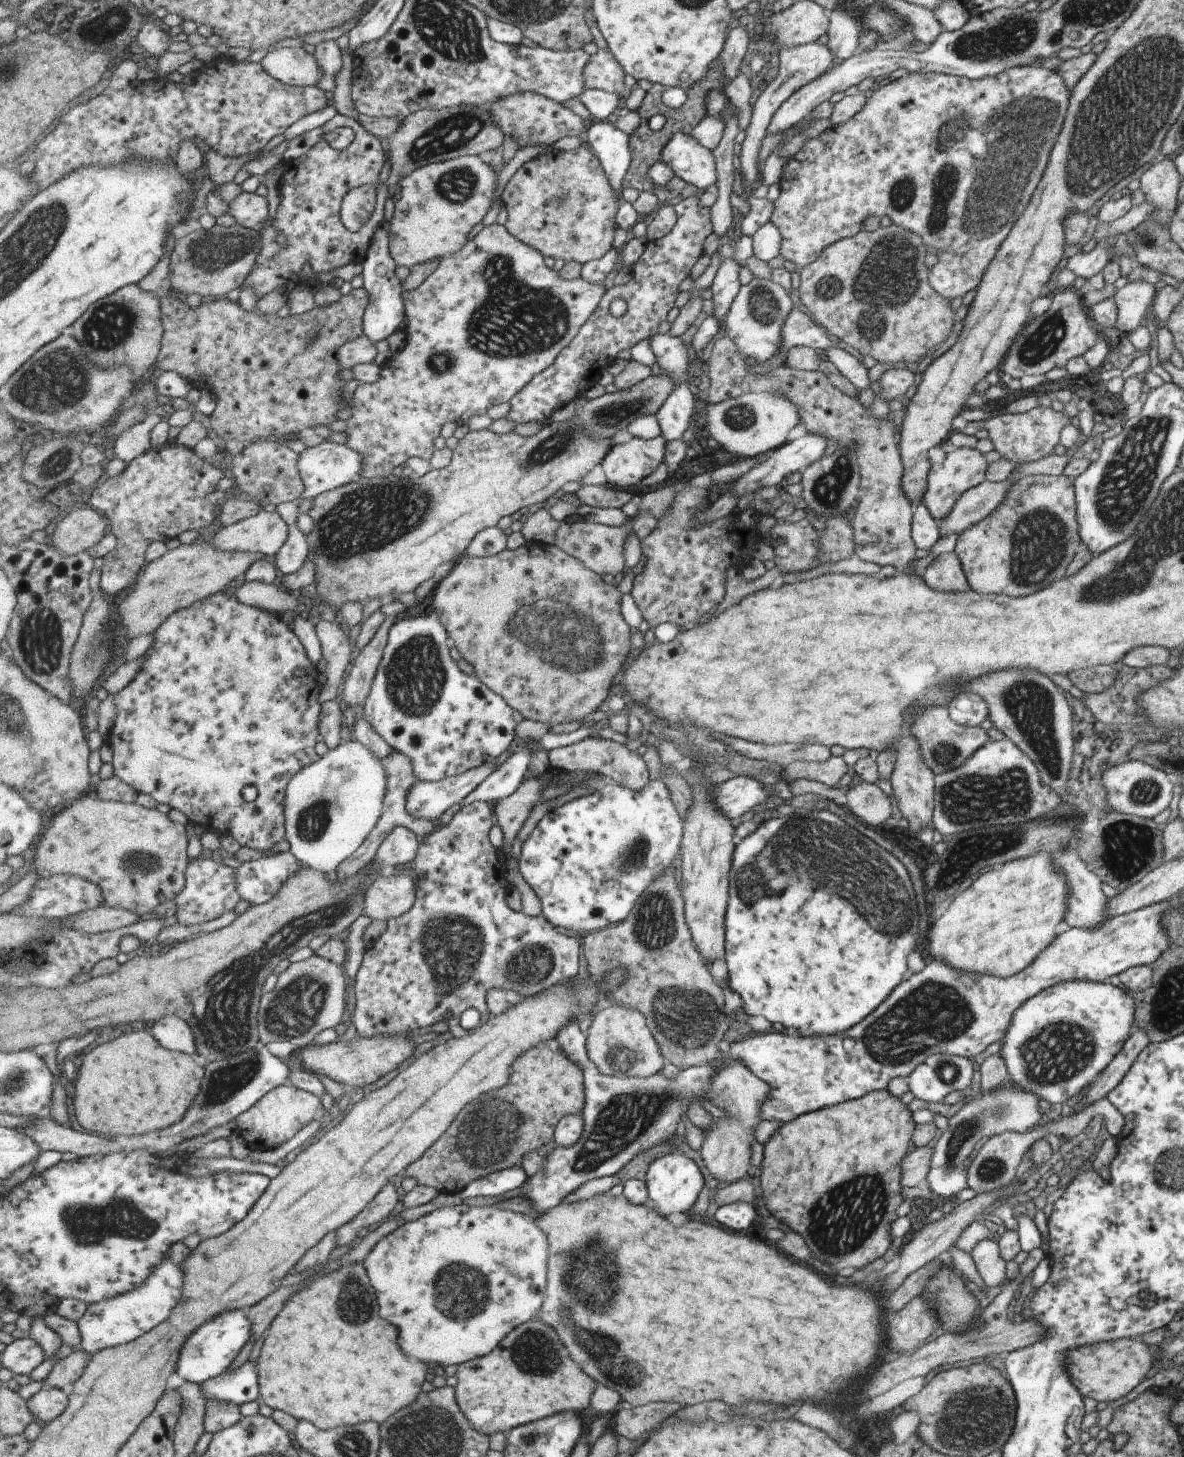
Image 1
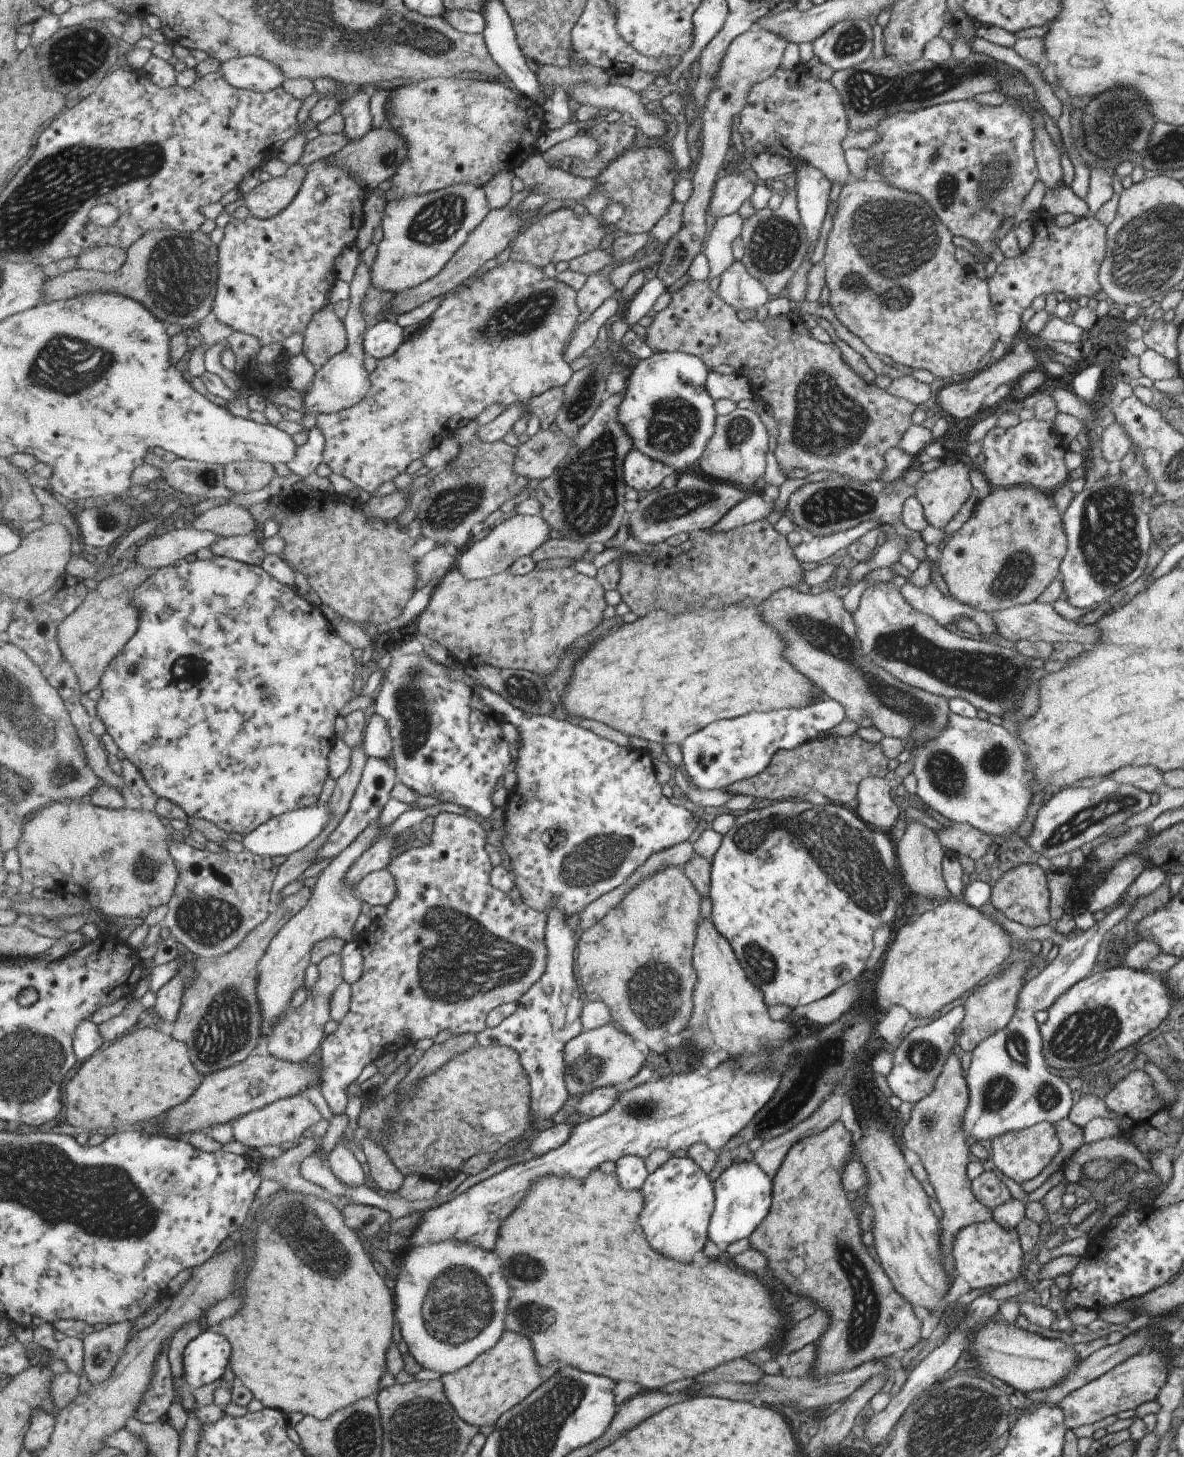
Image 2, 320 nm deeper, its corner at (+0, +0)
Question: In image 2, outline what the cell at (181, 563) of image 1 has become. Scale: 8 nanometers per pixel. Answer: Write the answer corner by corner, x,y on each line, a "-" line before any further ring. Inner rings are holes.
129,565
114,572
98,583
96,589
86,594
84,603
59,626
60,649
69,664
72,664
83,693
100,686
108,664
124,650
125,645
136,635
140,609
132,602
132,596
153,572
139,566

